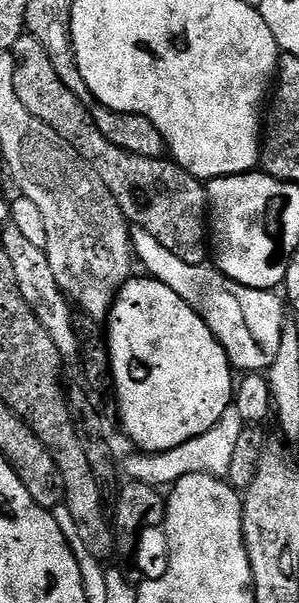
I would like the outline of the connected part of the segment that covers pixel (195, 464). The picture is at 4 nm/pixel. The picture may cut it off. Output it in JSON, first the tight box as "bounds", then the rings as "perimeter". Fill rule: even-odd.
{"bounds":[121,405,245,489],"perimeter":[[[232,405],[228,408],[221,419],[214,424],[205,435],[194,437],[177,448],[161,453],[145,453],[137,451],[121,463],[121,469],[126,473],[128,480],[149,483],[158,489],[174,485],[185,475],[189,474],[211,474],[214,477],[226,478],[231,467],[231,457],[245,426],[237,407]],[[167,485],[166,487],[164,487]]]}

